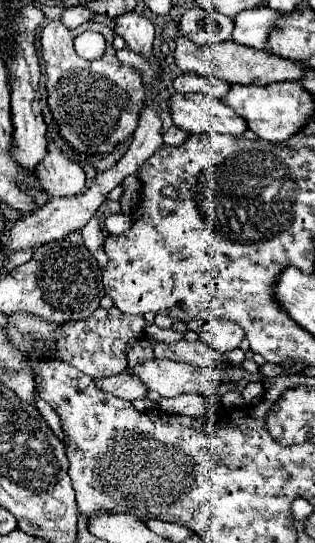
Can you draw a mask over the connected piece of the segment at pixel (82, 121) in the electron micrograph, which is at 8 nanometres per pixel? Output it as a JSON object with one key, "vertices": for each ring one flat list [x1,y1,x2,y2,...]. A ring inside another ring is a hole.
{"vertices":[[52,20,44,26,40,36,40,52,46,62,46,88,52,116,60,128,60,134,80,154,108,154,116,144,124,142,138,126,140,108,144,102,144,88,140,84,138,70,122,66,116,60,116,48,112,46,112,30,100,22,86,22,78,30,66,30,60,20],[86,30,100,32,106,38,106,52,92,64,80,58,74,50,74,38]]}

